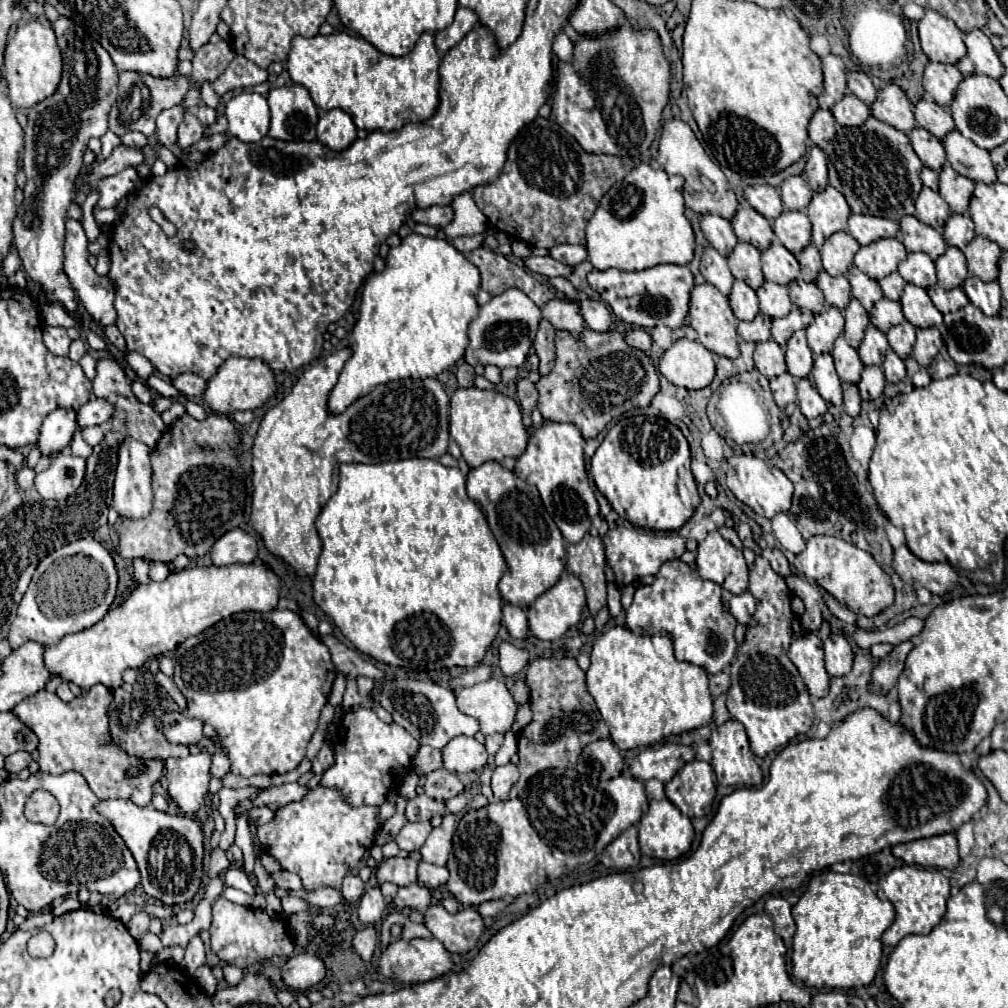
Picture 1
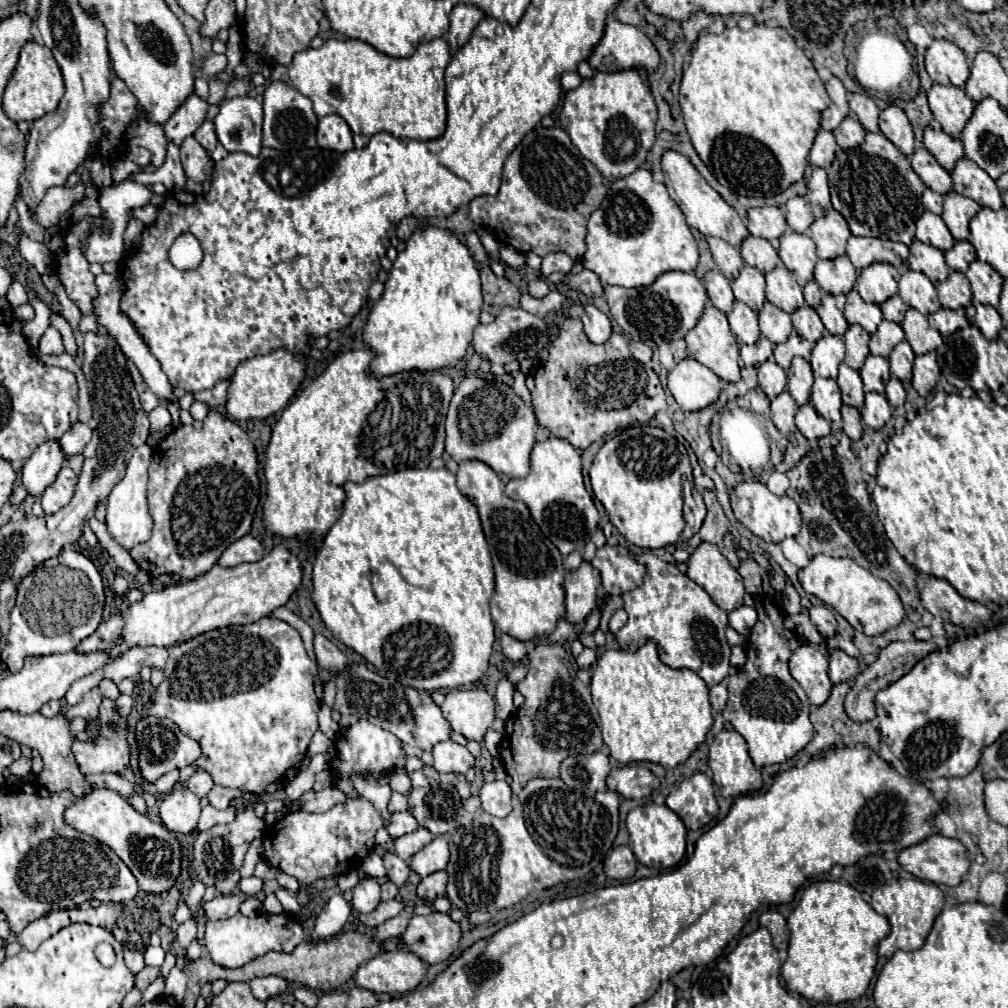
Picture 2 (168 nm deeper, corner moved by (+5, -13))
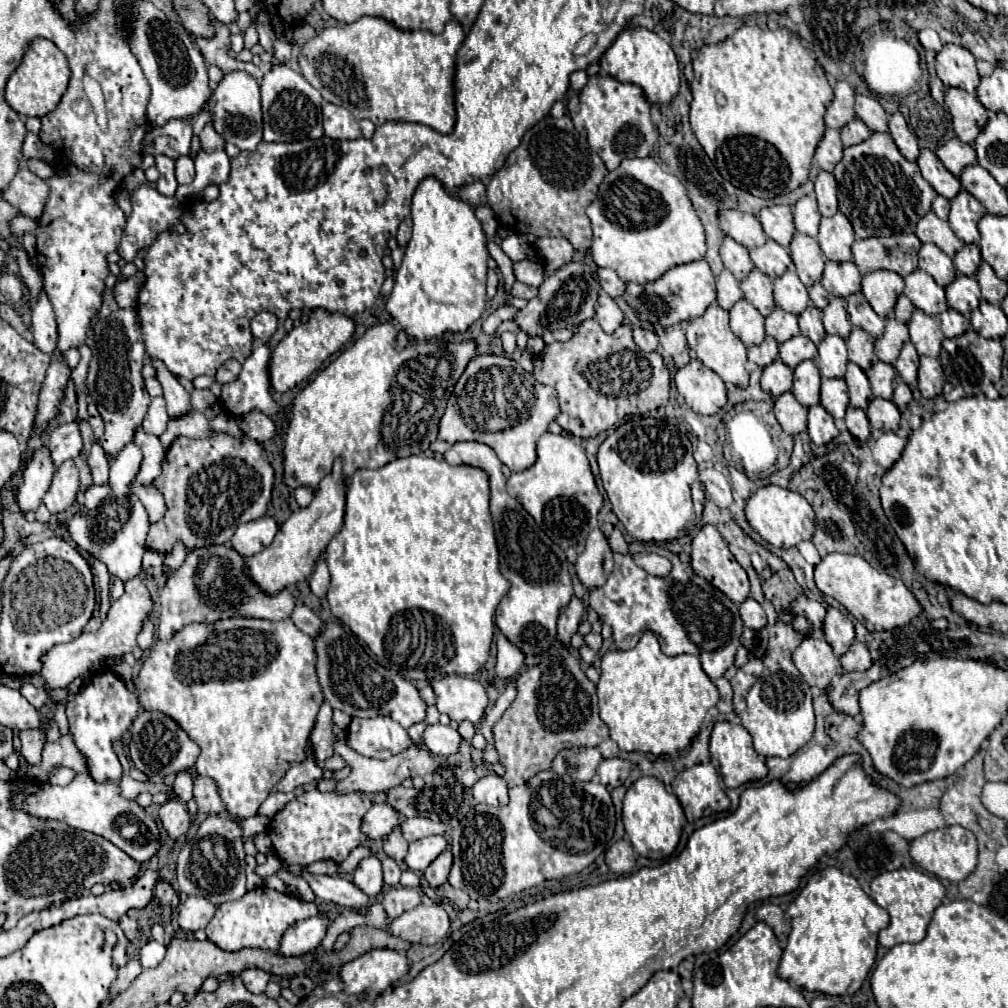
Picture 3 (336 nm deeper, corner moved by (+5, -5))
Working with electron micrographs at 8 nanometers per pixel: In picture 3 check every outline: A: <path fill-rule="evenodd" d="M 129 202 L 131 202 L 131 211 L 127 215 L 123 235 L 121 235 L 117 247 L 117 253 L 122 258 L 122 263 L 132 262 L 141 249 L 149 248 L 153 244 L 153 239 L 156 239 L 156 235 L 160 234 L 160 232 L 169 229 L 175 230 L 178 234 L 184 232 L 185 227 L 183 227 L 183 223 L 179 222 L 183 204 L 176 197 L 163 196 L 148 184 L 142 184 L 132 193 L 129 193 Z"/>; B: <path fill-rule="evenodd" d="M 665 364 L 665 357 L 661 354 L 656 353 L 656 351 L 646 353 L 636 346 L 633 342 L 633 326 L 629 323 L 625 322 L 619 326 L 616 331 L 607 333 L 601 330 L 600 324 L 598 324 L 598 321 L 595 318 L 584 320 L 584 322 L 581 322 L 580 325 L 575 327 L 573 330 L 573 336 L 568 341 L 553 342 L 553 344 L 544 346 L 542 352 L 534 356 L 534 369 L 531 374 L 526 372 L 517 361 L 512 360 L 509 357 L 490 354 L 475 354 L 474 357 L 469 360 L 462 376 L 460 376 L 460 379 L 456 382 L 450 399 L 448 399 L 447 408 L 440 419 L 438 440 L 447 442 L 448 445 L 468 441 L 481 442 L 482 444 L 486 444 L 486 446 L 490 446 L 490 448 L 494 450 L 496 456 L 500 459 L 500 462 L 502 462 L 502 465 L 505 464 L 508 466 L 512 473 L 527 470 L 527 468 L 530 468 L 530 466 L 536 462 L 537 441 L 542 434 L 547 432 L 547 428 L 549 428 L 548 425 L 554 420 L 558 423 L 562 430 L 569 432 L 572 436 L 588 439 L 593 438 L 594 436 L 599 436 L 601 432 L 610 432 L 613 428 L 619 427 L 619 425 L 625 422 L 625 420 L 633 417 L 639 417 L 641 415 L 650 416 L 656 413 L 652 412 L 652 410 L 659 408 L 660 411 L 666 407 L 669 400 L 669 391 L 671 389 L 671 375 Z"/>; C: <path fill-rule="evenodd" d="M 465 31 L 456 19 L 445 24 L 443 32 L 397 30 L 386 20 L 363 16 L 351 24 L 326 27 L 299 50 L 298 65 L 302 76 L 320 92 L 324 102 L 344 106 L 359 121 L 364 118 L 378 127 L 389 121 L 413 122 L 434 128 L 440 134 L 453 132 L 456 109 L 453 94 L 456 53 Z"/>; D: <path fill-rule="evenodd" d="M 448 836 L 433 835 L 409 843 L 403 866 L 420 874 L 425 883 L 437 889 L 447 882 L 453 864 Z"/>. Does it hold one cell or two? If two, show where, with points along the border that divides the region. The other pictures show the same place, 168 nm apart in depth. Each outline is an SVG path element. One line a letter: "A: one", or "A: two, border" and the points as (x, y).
A: one
B: two, border (532, 373), (532, 376), (541, 384), (548, 385), (556, 393), (559, 411), (555, 419)
C: one
D: two, border (447, 849), (433, 861), (421, 874)

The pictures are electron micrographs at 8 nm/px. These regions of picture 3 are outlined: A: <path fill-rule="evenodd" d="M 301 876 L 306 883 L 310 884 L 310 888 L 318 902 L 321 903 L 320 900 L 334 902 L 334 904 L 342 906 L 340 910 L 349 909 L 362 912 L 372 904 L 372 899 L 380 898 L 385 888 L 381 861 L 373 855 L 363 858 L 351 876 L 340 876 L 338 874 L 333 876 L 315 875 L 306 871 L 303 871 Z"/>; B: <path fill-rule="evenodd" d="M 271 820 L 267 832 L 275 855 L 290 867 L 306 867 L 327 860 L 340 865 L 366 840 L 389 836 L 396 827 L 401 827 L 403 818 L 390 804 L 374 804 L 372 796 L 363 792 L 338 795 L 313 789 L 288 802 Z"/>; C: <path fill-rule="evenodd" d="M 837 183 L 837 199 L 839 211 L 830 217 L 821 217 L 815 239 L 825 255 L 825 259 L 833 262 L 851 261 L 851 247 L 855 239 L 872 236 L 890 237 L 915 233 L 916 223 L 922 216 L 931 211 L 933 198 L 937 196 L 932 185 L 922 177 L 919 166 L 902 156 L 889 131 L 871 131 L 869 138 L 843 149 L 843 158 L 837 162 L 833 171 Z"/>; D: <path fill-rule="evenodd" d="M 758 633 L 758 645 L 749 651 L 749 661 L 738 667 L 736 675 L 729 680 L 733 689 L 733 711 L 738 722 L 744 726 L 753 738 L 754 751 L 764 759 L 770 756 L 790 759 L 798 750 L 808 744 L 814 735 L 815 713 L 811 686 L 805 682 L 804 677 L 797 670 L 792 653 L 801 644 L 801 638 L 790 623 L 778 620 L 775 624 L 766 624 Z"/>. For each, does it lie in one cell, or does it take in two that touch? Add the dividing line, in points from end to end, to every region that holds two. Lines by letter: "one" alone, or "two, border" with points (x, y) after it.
A: two, border (350, 876), (351, 880), (372, 898)
B: two, border (373, 803), (363, 816), (360, 826), (369, 838)
C: two, border (839, 210), (851, 224), (855, 238)
D: one

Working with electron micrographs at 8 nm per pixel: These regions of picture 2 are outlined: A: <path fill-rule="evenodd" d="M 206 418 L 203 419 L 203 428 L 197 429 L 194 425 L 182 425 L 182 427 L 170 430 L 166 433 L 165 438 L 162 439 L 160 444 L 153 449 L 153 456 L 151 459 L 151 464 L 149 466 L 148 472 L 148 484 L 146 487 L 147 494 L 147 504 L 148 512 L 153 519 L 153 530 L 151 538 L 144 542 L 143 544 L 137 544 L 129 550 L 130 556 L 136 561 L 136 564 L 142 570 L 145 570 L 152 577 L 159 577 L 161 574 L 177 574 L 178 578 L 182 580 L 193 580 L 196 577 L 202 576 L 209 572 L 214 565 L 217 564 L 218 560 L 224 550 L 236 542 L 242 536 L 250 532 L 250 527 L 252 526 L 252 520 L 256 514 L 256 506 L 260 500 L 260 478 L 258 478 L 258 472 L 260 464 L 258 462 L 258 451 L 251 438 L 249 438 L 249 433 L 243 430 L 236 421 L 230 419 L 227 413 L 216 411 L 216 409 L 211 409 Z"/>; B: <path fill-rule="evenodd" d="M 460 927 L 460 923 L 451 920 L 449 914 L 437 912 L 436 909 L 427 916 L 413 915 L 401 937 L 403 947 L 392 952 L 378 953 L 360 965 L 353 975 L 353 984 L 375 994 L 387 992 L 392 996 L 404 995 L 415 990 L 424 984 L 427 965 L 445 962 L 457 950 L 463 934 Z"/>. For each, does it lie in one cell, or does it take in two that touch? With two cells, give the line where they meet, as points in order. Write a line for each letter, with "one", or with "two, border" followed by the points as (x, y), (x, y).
A: one
B: two, border (403, 947), (415, 953), (426, 966)

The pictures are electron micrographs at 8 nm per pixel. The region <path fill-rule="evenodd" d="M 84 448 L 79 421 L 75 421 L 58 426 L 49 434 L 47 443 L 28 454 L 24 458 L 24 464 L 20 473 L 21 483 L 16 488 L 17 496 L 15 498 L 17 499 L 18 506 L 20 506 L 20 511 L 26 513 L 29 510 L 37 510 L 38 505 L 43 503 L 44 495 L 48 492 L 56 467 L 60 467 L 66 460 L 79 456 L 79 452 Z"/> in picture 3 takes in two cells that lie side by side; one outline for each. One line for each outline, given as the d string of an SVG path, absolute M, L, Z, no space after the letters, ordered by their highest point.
M79 421L58 426L49 434L47 443L54 466L60 467L66 460L79 456L79 452L85 448Z
M48 443L32 451L24 458L22 465L21 483L16 488L15 497L23 513L35 511L43 503L57 466L54 466Z

